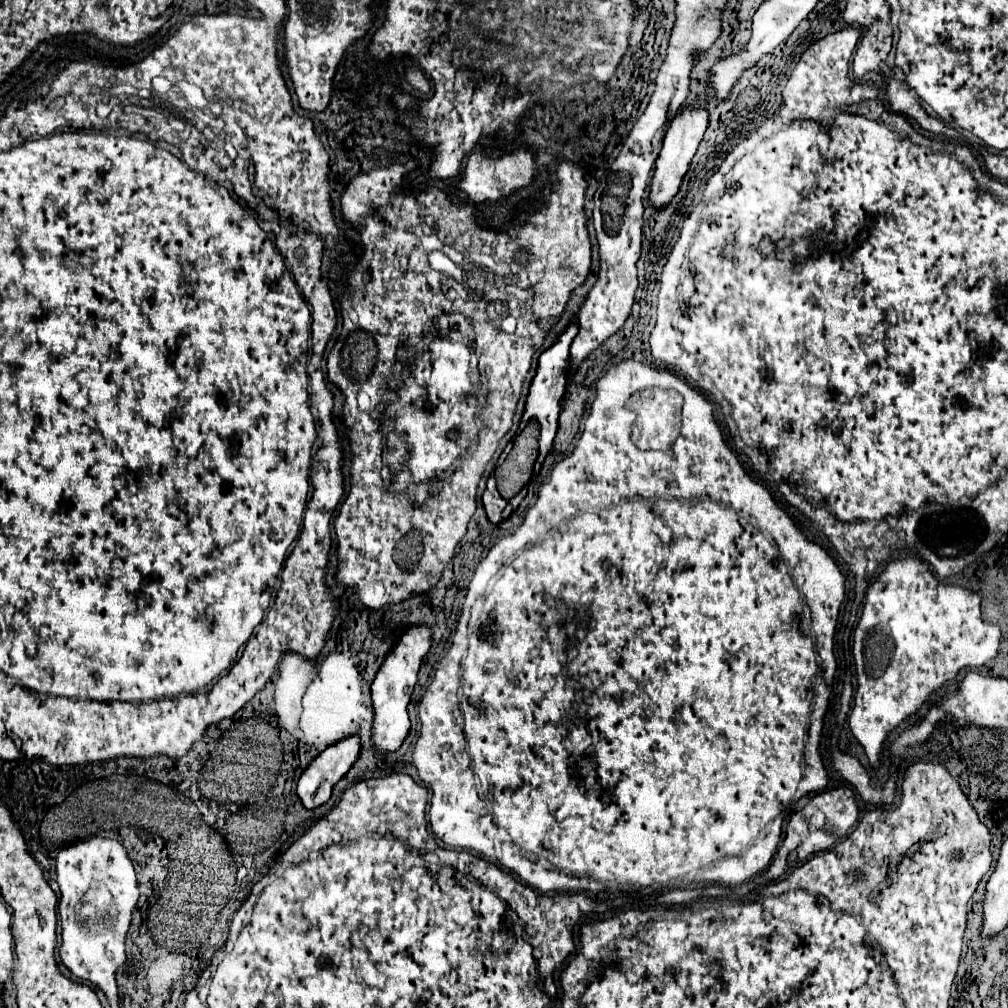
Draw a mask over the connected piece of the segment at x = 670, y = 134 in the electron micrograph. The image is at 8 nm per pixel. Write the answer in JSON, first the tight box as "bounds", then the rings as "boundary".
{"bounds":[650,100,708,208],"boundary":[[[704,100],[704,104],[700,108],[694,108],[694,106],[688,106],[684,108],[682,112],[678,112],[672,122],[670,122],[670,128],[666,132],[666,138],[664,138],[664,148],[656,160],[656,172],[654,172],[654,178],[652,178],[652,190],[650,190],[650,202],[656,206],[656,208],[662,208],[666,206],[674,194],[680,190],[680,184],[682,184],[682,178],[684,174],[688,172],[688,166],[696,154],[696,148],[704,136],[708,128],[708,102]]]}

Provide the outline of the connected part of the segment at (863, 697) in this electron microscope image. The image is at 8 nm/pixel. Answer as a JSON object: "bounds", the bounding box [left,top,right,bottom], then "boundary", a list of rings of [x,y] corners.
{"bounds":[848,558,1000,773],"boundary":[[[916,558],[896,560],[868,588],[864,610],[854,634],[854,662],[858,676],[858,690],[854,708],[848,718],[852,734],[864,746],[869,766],[875,773],[880,764],[880,752],[888,732],[906,716],[914,714],[928,696],[944,682],[952,680],[962,668],[974,670],[996,656],[1000,644],[1000,628],[990,626],[980,616],[980,596],[960,586],[942,586],[942,582]]]}

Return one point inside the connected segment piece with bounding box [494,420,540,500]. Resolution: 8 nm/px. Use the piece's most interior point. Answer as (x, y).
(515, 473)

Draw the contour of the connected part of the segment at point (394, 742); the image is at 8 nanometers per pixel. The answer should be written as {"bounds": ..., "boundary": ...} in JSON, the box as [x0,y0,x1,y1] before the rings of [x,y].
{"bounds":[372,624,432,752],"boundary":[[[428,624],[406,628],[394,642],[388,652],[382,668],[378,670],[372,682],[372,704],[374,704],[374,732],[372,742],[380,752],[394,752],[406,738],[410,730],[410,720],[406,706],[410,704],[410,696],[418,682],[418,672],[432,648],[432,630]]]}

